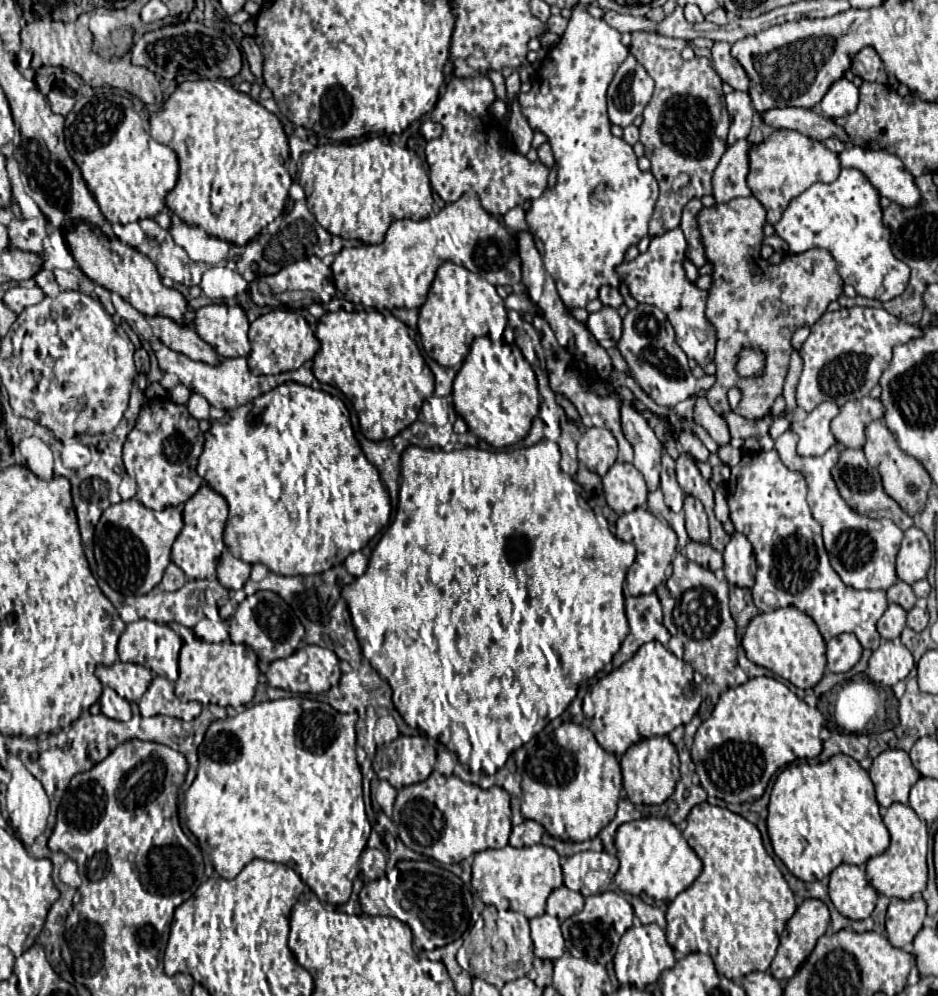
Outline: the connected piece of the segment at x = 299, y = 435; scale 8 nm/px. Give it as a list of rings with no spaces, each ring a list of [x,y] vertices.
[[[285,382],[277,388],[273,388],[271,392],[265,392],[261,396],[257,396],[249,404],[227,410],[227,414],[221,420],[213,420],[211,428],[205,432],[205,446],[203,446],[203,454],[199,456],[197,474],[203,476],[207,480],[207,484],[215,492],[219,492],[229,504],[229,520],[227,520],[227,526],[225,526],[225,538],[223,538],[229,552],[233,556],[237,556],[239,560],[245,560],[247,564],[261,562],[271,572],[283,574],[283,576],[319,574],[323,570],[331,568],[331,566],[341,564],[349,554],[367,546],[367,542],[377,532],[381,532],[383,526],[389,524],[389,516],[391,516],[389,494],[387,494],[387,490],[385,490],[385,486],[379,478],[377,468],[373,468],[373,464],[369,464],[369,460],[361,452],[361,446],[355,440],[355,434],[353,434],[353,428],[351,428],[351,422],[349,422],[347,406],[339,398],[335,398],[335,396],[323,392],[323,390],[313,390],[313,388],[297,384],[297,382]]]

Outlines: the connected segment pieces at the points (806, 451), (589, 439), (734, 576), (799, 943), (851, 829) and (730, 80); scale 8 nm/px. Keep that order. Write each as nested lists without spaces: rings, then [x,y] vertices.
[[[831,402],[819,404],[805,420],[791,422],[789,430],[797,432],[797,454],[799,456],[823,456],[833,444],[835,436],[829,430],[829,422],[839,414],[839,406]]]
[[[587,428],[579,440],[579,462],[591,472],[605,476],[605,472],[615,464],[617,440],[607,428]]]
[[[733,532],[729,544],[723,550],[723,562],[725,562],[725,576],[729,584],[751,588],[753,578],[757,570],[753,548],[747,540],[747,536]]]
[[[807,898],[803,904],[797,906],[795,914],[787,920],[785,924],[785,930],[781,934],[781,940],[779,940],[779,948],[777,948],[777,954],[771,962],[771,968],[769,972],[777,978],[777,980],[789,980],[799,964],[809,956],[809,952],[815,948],[815,942],[817,938],[821,938],[825,934],[829,926],[829,908],[821,902],[821,900],[815,900],[815,898]]]
[[[845,754],[831,756],[827,762],[819,764],[789,764],[773,784],[767,810],[767,834],[771,838],[773,850],[789,868],[789,872],[803,882],[823,880],[843,862],[863,866],[869,858],[883,854],[889,848],[889,832],[879,814],[873,782],[869,780],[869,774],[859,766],[859,762]]]
[[[715,42],[715,46],[711,48],[711,56],[713,66],[723,82],[727,82],[735,90],[749,92],[749,78],[745,76],[741,64],[731,56],[731,46],[727,42]]]

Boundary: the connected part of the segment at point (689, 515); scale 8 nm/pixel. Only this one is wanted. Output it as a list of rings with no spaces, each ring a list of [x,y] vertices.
[[[685,496],[683,512],[685,512],[689,538],[699,544],[709,544],[709,524],[707,524],[707,514],[703,510],[703,504],[693,496]]]

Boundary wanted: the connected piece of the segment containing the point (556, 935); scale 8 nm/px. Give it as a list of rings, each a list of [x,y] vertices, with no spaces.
[[[543,914],[543,916],[529,920],[529,924],[531,924],[531,940],[535,946],[535,950],[533,950],[535,956],[547,958],[547,960],[557,960],[565,950],[559,920],[549,914]]]

